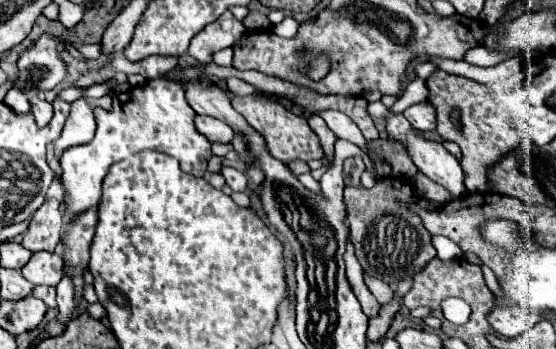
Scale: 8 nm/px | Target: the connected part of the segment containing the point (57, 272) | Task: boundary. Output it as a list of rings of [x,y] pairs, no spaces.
[[[35,252],[21,272],[35,286],[57,286],[63,278],[63,258],[57,252]]]

